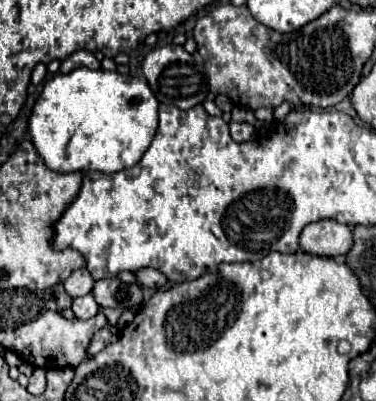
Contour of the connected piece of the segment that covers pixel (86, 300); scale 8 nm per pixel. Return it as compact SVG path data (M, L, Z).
M91 293L85 295L85 297L73 299L73 307L71 309L73 309L75 317L79 317L79 319L91 319L91 317L95 317L99 313L99 305L95 303Z

